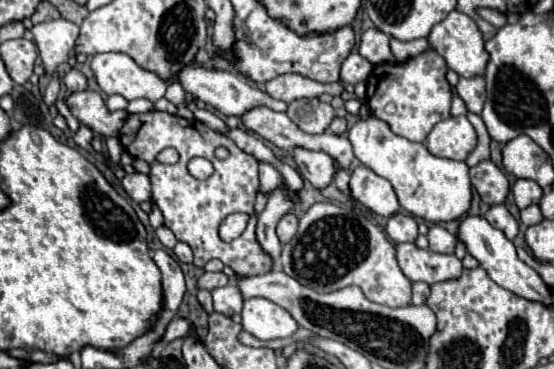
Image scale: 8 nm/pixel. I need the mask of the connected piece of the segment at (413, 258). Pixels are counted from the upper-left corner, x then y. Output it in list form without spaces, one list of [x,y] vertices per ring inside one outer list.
[[[414,243],[396,245],[396,257],[402,273],[410,281],[424,281],[428,285],[458,279],[462,263],[456,255],[440,255],[434,251],[418,249]]]

